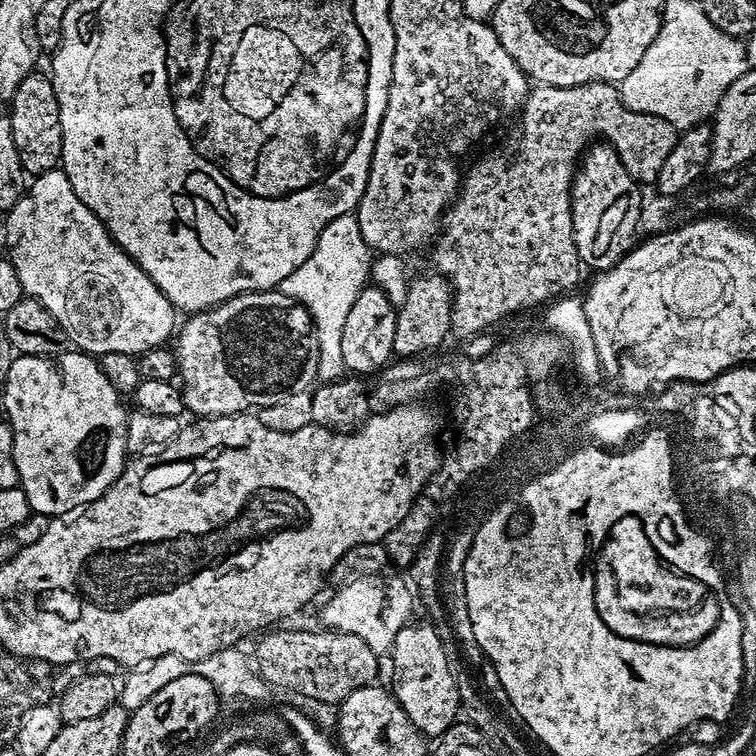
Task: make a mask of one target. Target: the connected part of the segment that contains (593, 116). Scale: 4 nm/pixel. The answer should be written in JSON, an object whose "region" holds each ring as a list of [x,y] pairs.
{"region":[[[590,82],[582,86],[570,86],[569,88],[555,88],[554,86],[546,86],[545,84],[533,87],[529,91],[528,97],[524,99],[524,107],[518,113],[518,121],[520,120],[520,141],[516,144],[516,153],[513,154],[512,160],[507,160],[504,156],[496,156],[493,160],[484,160],[477,166],[473,172],[465,171],[460,181],[459,189],[456,193],[455,200],[444,210],[443,217],[440,221],[439,233],[431,245],[432,264],[439,275],[447,278],[452,286],[454,293],[452,297],[452,331],[453,337],[457,336],[460,342],[467,342],[473,337],[487,333],[491,324],[496,324],[499,320],[504,320],[507,316],[512,316],[515,312],[524,312],[527,308],[536,308],[547,305],[549,302],[556,300],[565,294],[571,293],[572,288],[580,280],[580,272],[582,273],[582,265],[580,263],[580,255],[576,249],[576,243],[572,237],[572,177],[578,167],[578,161],[583,157],[586,149],[597,138],[603,138],[618,154],[618,158],[622,162],[622,166],[626,166],[626,170],[641,185],[655,185],[656,179],[662,164],[669,157],[671,150],[674,149],[678,130],[674,126],[670,126],[670,122],[666,122],[657,116],[650,114],[642,114],[630,110],[620,100],[620,94],[617,85],[603,84],[602,82]]]}

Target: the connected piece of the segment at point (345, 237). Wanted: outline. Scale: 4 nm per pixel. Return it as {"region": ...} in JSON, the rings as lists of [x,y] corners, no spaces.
{"region":[[[347,212],[325,226],[310,258],[306,258],[306,262],[302,262],[302,266],[298,266],[298,270],[294,270],[294,274],[290,274],[290,278],[286,278],[279,286],[279,291],[291,300],[297,300],[312,315],[312,325],[316,327],[320,347],[317,381],[335,381],[345,375],[342,329],[346,327],[346,317],[354,306],[354,298],[358,298],[358,294],[369,283],[373,259],[374,253],[362,238],[355,215]]]}

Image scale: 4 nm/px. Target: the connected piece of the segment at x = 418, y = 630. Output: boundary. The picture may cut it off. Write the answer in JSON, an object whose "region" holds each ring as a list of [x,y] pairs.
{"region":[[[429,622],[416,623],[405,624],[402,630],[398,630],[398,638],[394,638],[390,653],[392,676],[397,680],[394,695],[419,732],[428,738],[439,738],[449,726],[457,723],[462,699],[455,679],[450,674],[446,653],[435,627]]]}

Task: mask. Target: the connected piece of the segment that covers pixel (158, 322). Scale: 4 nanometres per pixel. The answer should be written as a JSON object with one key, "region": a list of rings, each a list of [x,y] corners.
{"region":[[[63,167],[55,168],[46,174],[35,177],[29,183],[24,196],[18,198],[16,205],[7,209],[5,216],[8,216],[4,220],[4,244],[8,247],[6,259],[13,264],[14,269],[18,272],[19,281],[24,287],[24,296],[40,301],[42,306],[46,306],[46,310],[50,310],[50,314],[54,314],[58,326],[62,326],[62,330],[66,330],[69,345],[75,346],[79,351],[87,352],[97,358],[102,354],[110,354],[111,352],[136,356],[151,348],[167,345],[173,339],[178,328],[177,309],[173,308],[171,302],[166,298],[166,294],[162,294],[162,290],[158,290],[158,286],[154,286],[154,282],[148,277],[146,270],[142,270],[142,266],[135,264],[116,245],[116,241],[108,232],[107,226],[95,216],[90,210],[90,206],[86,206],[86,202],[82,202],[82,198],[78,198],[78,194],[74,194],[74,186],[70,186],[70,178],[66,178]]]}

